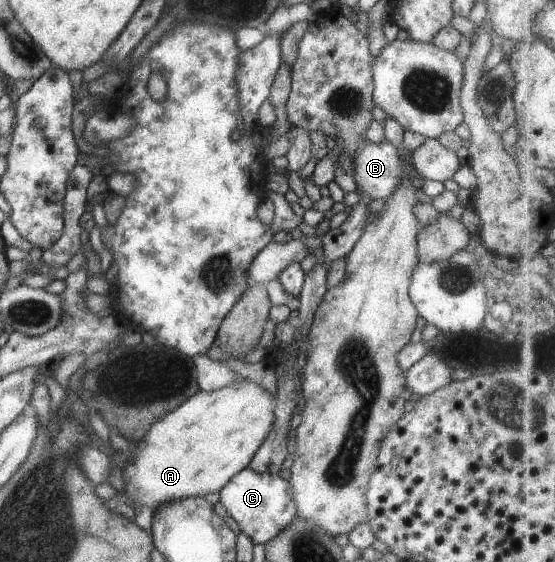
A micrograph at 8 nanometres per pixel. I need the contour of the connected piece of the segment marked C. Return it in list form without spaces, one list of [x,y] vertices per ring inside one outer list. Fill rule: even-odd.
[[[248,466],[234,473],[233,477],[219,490],[219,501],[225,508],[226,515],[234,519],[240,531],[247,535],[254,544],[264,544],[289,525],[295,513],[295,505],[291,496],[291,485],[289,481],[283,480],[277,475],[261,474],[251,471]]]

